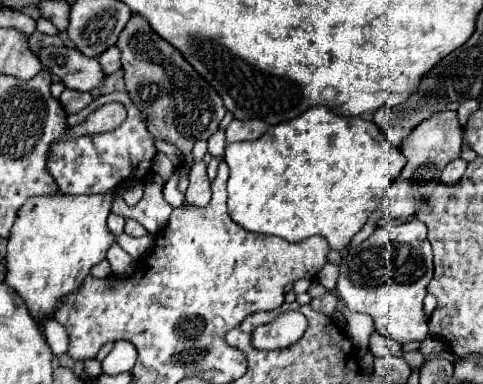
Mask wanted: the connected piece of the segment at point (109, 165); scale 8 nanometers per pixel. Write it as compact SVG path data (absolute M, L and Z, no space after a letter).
M127 93L101 95L91 105L87 105L83 111L69 115L67 125L71 125L71 127L81 125L95 109L99 109L111 101L119 101L127 109L127 119L117 129L107 131L107 133L81 135L81 137L75 137L73 141L59 141L57 145L53 145L47 169L59 183L61 193L73 193L73 195L107 193L107 191L113 191L119 183L123 183L127 177L143 179L149 173L149 165L151 165L153 153L157 153L157 149L153 145L153 139L149 137L145 123L141 121L141 111L131 103Z

